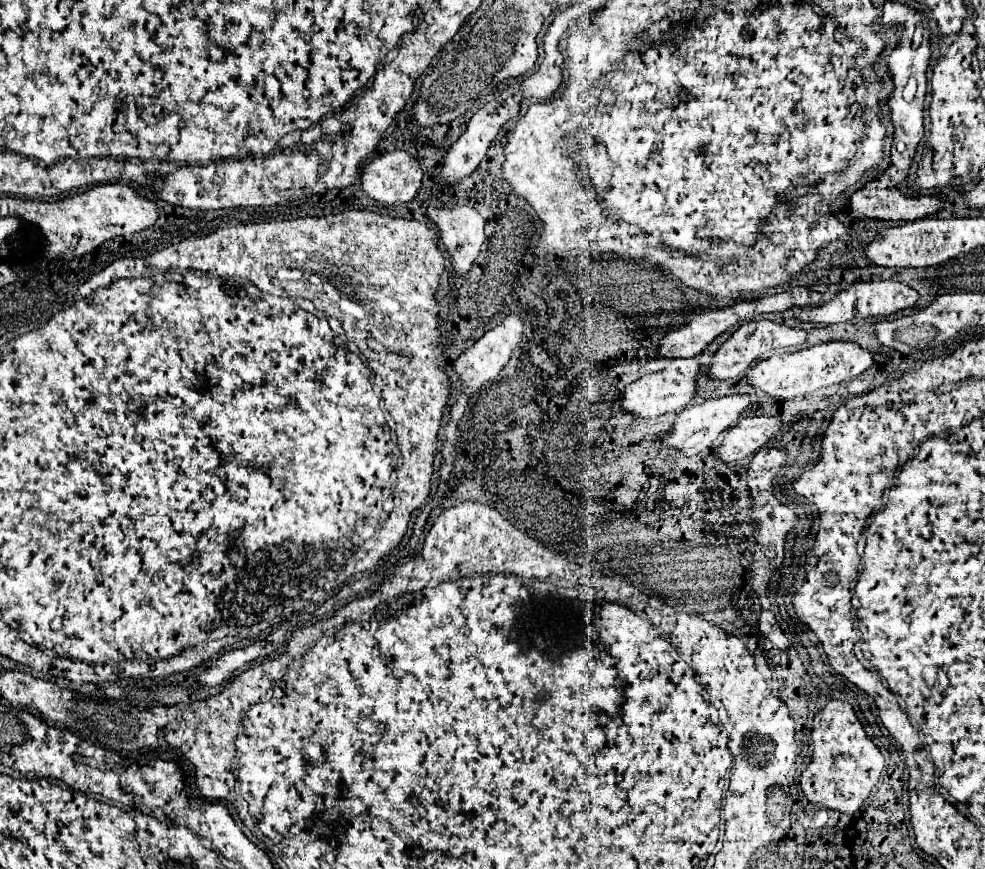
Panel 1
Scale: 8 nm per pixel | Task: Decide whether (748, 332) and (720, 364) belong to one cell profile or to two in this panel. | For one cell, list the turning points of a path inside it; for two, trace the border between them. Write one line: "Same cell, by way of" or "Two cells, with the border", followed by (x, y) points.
Same cell, by way of (730, 350)

